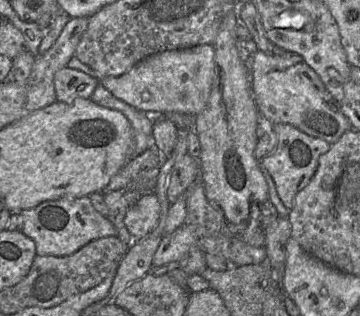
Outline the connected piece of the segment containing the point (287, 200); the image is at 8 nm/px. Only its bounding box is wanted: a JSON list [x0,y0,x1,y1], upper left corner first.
[260,124,331,211]

